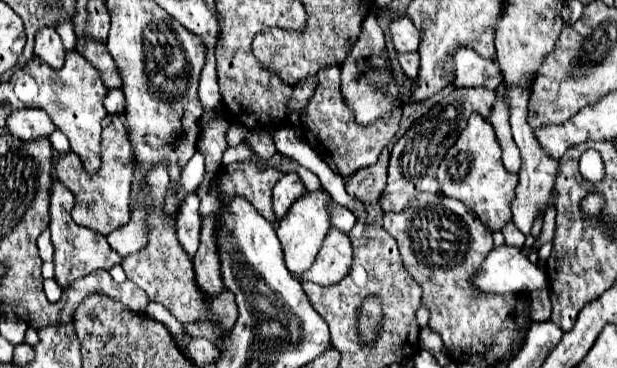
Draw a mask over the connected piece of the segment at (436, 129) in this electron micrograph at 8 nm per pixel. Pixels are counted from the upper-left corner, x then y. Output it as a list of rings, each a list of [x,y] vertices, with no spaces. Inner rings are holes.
[[[482,87],[462,88],[455,90],[460,100],[451,104],[437,102],[427,114],[423,114],[415,124],[395,142],[389,160],[389,178],[387,188],[381,196],[381,210],[383,212],[403,212],[419,192],[433,190],[435,194],[441,192],[441,184],[437,180],[437,168],[443,162],[447,150],[455,144],[459,132],[467,126],[467,118],[473,112],[479,112],[486,120],[496,99],[496,92]]]

